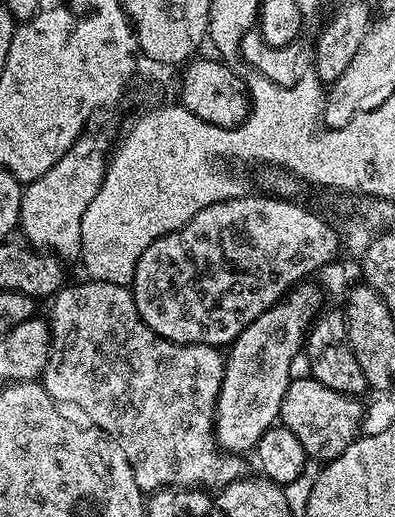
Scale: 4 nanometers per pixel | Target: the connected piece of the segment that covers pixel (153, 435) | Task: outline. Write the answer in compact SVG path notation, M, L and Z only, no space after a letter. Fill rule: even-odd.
M91 278L85 279L85 284L72 284L60 289L55 296L51 297L52 316L50 315L50 343L48 346L48 361L44 367L42 383L52 399L63 402L65 405L73 404L81 408L87 419L97 428L118 442L122 446L122 454L130 462L130 470L134 470L134 482L138 482L140 491L151 494L162 488L199 488L201 490L219 490L225 484L241 479L245 475L245 457L240 454L229 454L223 451L216 442L216 430L214 421L216 419L216 399L220 393L220 383L224 377L225 353L219 347L210 344L175 344L150 330L146 322L140 320L136 309L136 303L131 291L125 285L111 284Z

